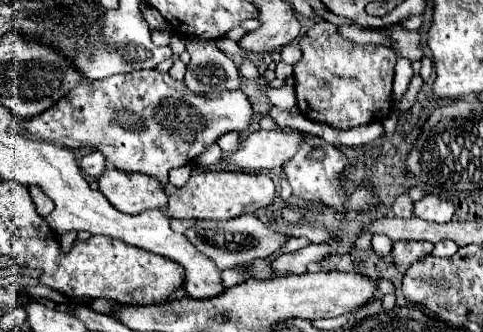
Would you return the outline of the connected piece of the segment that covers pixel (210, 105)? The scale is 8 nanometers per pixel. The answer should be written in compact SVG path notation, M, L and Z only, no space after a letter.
M158 69L134 71L126 75L114 75L102 81L82 81L66 97L62 97L54 107L42 111L34 119L22 119L20 125L28 137L38 141L50 141L66 149L92 147L104 153L106 161L120 171L138 171L156 177L164 185L168 183L168 171L174 167L184 167L210 145L218 141L220 135L236 131L244 133L254 121L254 109L250 99L242 91L220 91L214 95L186 91L186 83L172 79L168 73Z

